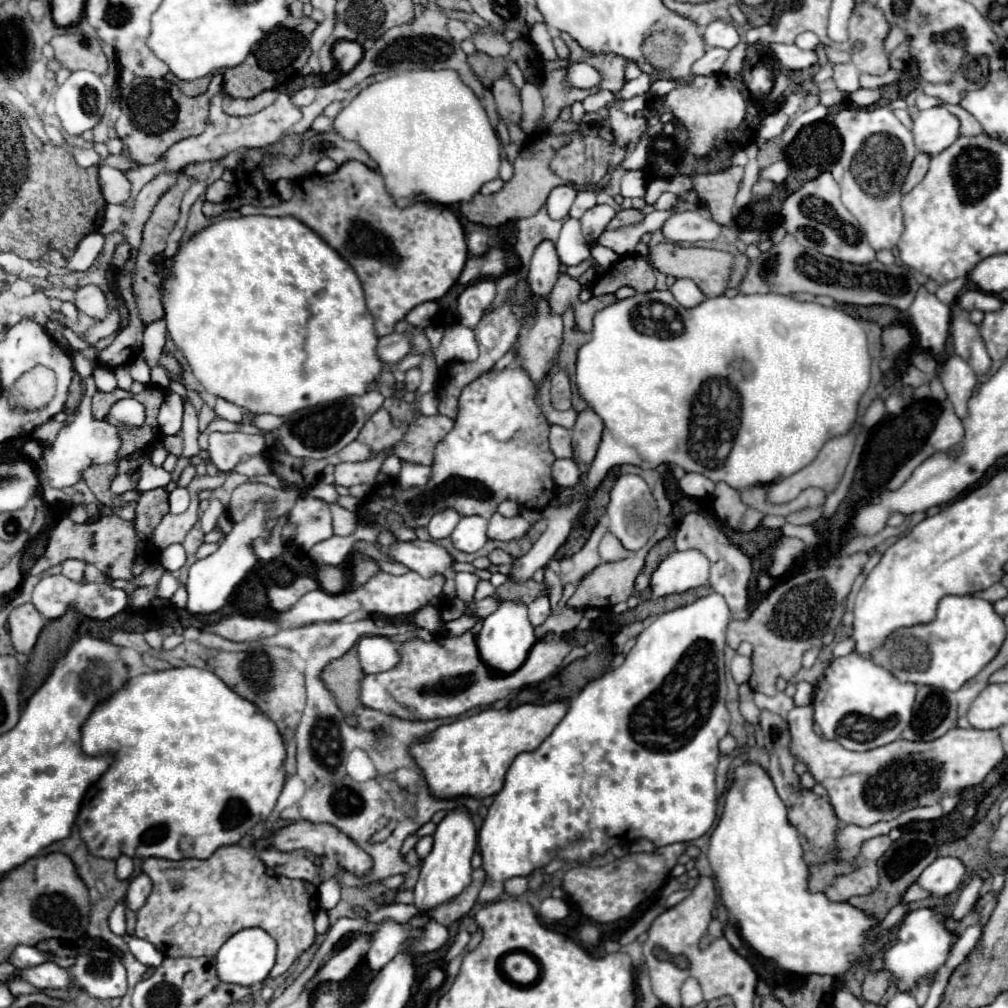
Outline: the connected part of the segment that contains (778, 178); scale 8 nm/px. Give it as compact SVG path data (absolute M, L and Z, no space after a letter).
M778 161L778 163L774 163L762 171L764 179L776 181L776 183L782 183L788 175L790 175L790 163L788 161Z

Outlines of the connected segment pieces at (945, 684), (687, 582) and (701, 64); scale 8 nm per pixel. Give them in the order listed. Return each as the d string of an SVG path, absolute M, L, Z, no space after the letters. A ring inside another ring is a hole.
M948 595L938 603L938 619L926 625L894 631L886 639L886 645L872 655L872 659L886 669L894 669L900 681L916 683L916 695L920 685L958 691L998 655L1004 639L1004 619L996 615L990 601L974 595Z
M674 551L652 575L652 595L666 597L708 583L710 563L698 551Z
M708 49L706 55L692 65L692 73L694 73L694 75L720 73L720 69L722 69L724 61L728 59L728 55L730 55L728 49Z

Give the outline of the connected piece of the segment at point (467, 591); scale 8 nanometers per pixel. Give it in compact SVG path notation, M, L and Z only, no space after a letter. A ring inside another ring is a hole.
M456 573L456 593L458 593L458 599L468 603L470 597L474 595L474 591L476 591L478 581L480 581L480 577L474 575L474 573Z

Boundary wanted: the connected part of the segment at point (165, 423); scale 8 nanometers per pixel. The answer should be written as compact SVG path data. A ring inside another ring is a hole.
M170 389L158 413L158 427L162 435L176 435L182 427L182 397Z

